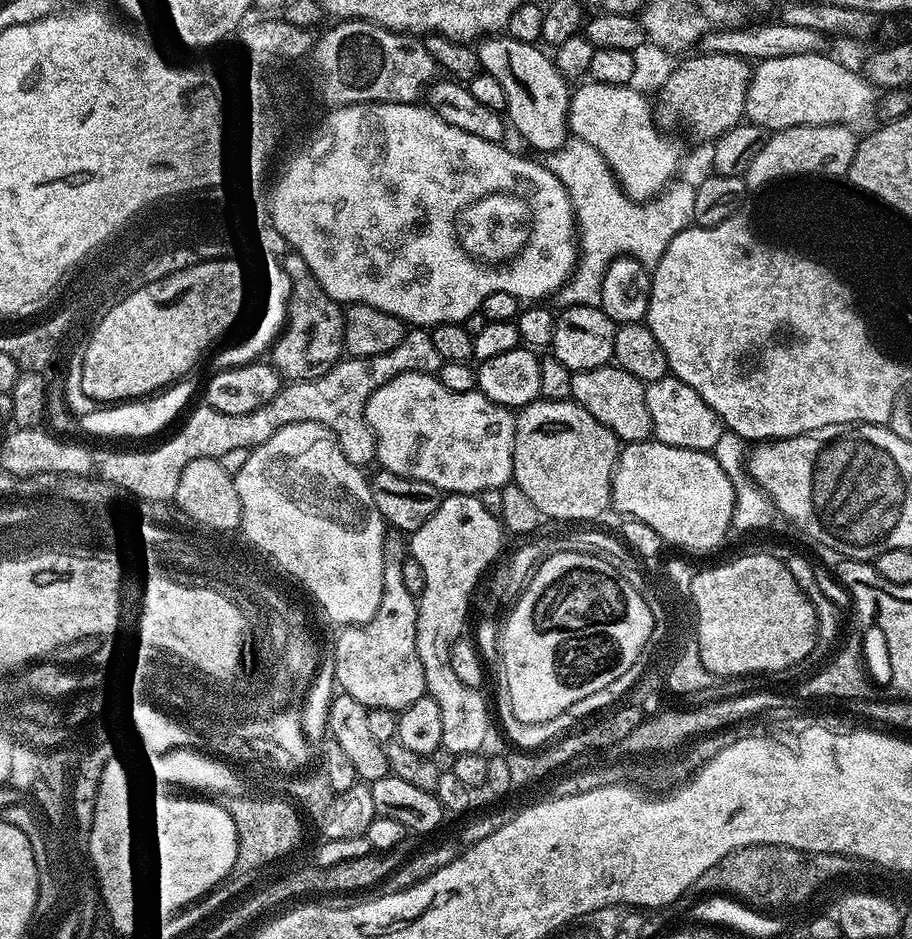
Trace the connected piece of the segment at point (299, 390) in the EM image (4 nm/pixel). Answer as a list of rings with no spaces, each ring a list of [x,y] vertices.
[[[416,326],[405,331],[402,342],[386,354],[354,356],[341,359],[324,376],[317,380],[297,380],[281,387],[270,402],[258,406],[250,414],[222,414],[207,406],[196,408],[192,417],[180,428],[177,436],[169,438],[165,444],[152,448],[149,452],[100,452],[96,456],[95,475],[115,486],[121,493],[129,492],[137,496],[137,501],[171,501],[178,490],[178,478],[182,470],[194,458],[217,459],[230,450],[254,449],[262,446],[282,426],[294,422],[318,422],[336,434],[342,454],[351,464],[365,466],[376,460],[375,443],[360,444],[369,439],[368,423],[364,421],[364,408],[368,399],[386,382],[390,382],[403,372],[439,373],[444,365],[442,354],[434,346],[431,331]]]

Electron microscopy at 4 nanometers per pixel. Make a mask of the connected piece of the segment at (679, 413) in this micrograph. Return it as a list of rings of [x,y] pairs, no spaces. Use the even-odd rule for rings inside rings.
[[[667,375],[646,385],[646,407],[650,410],[652,436],[663,444],[689,448],[695,452],[712,452],[718,438],[726,431],[720,416],[686,382],[677,376]]]

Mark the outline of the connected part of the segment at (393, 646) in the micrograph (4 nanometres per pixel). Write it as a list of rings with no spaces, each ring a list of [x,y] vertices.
[[[392,534],[384,541],[384,577],[382,578],[382,602],[374,618],[365,624],[349,624],[339,629],[336,640],[336,680],[340,683],[339,691],[370,708],[381,708],[399,714],[410,702],[426,695],[424,671],[416,649],[416,606],[417,597],[406,590],[406,581],[402,570],[406,559],[406,540],[403,535]]]

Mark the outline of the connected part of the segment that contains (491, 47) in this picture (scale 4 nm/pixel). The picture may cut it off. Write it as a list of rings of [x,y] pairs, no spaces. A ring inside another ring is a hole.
[[[497,34],[481,39],[476,53],[481,69],[496,78],[505,92],[507,123],[516,127],[517,134],[530,147],[547,154],[561,148],[570,136],[567,125],[570,84],[556,69],[555,59],[543,50],[536,44],[518,42],[513,36]]]

